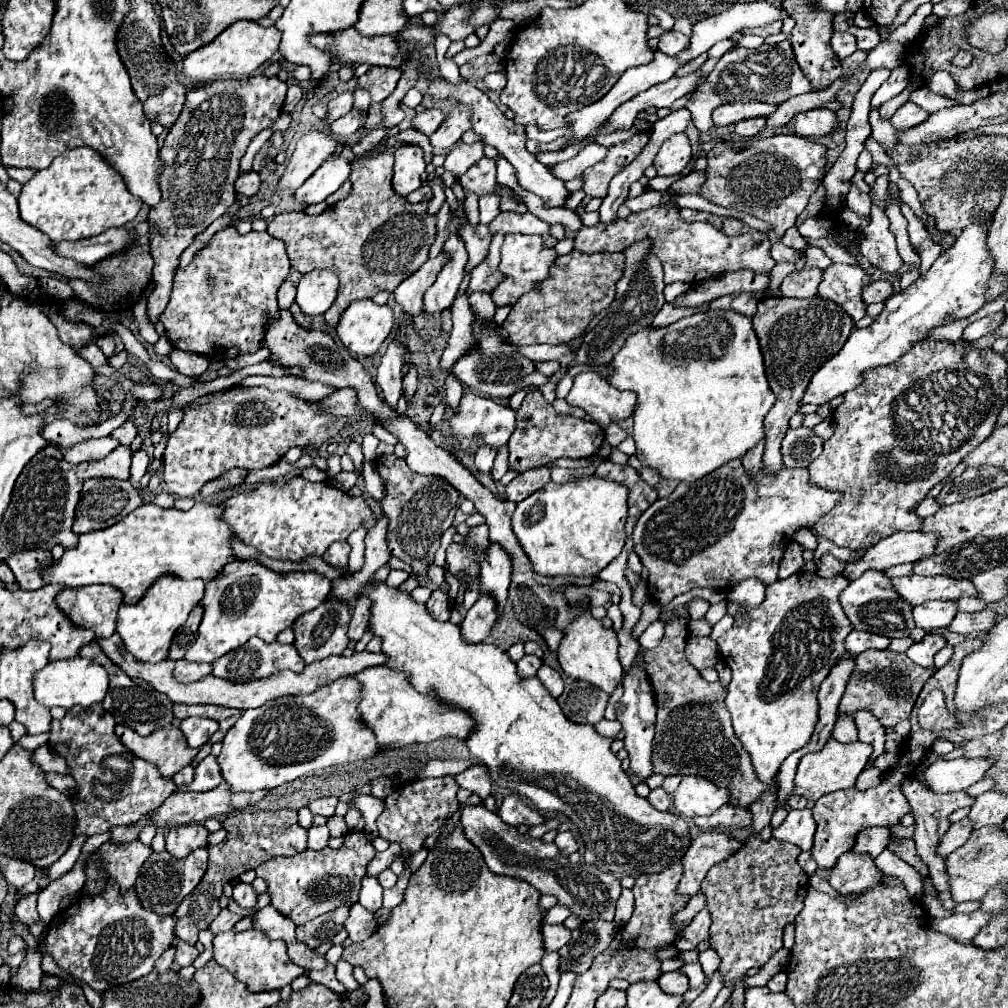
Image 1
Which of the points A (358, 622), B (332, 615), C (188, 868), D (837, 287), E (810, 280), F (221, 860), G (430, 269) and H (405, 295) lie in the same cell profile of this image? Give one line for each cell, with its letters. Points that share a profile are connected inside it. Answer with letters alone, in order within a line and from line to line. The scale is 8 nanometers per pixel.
A
B
C
D
E
F
G H

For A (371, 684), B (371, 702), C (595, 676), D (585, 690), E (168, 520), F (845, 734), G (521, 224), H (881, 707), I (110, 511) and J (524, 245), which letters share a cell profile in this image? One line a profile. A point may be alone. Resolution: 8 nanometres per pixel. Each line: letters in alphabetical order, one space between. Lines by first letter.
A B
C
D
E
F
G
H
I
J

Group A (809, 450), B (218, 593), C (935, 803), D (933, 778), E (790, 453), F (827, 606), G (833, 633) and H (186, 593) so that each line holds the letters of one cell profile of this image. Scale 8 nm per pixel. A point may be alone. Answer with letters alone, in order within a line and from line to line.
A E
B
C
D
F G
H

